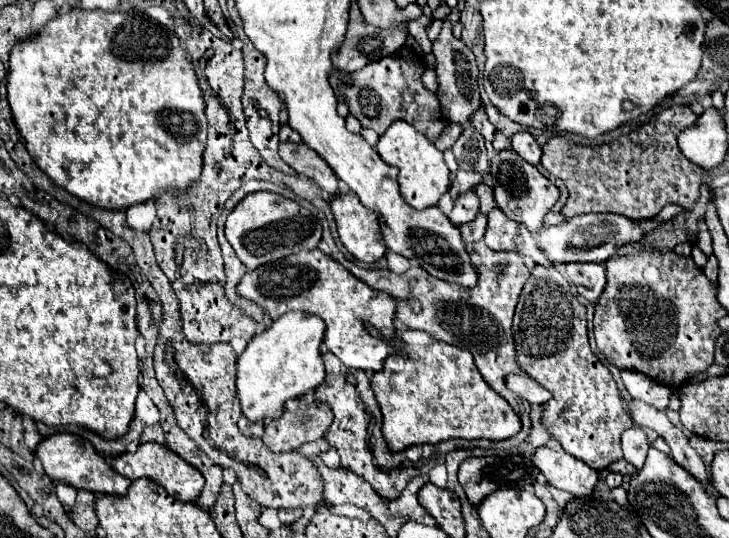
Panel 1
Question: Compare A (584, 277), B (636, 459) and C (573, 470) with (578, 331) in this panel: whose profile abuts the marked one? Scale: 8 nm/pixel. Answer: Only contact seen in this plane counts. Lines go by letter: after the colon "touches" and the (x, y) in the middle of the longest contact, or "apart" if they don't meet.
A: touches (567, 277)
B: touches (620, 442)
C: touches (580, 459)

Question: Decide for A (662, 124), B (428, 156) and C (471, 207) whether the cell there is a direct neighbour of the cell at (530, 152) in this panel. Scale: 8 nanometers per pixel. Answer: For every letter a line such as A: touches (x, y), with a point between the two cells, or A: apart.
A: touches (541, 154)
B: apart
C: apart

